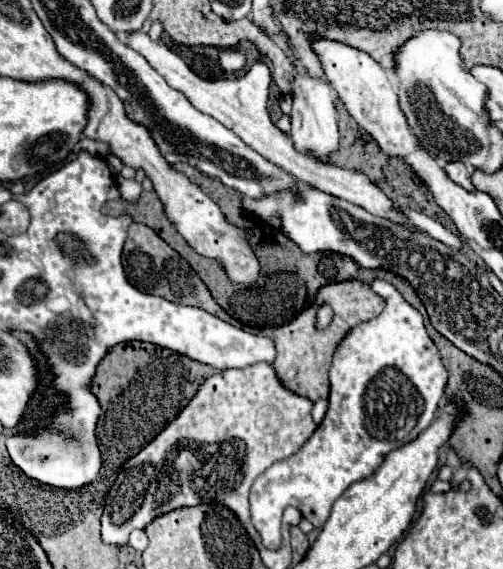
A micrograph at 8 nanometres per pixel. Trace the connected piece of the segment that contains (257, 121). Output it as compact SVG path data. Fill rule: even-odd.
M135 31L127 35L127 45L133 47L137 53L141 53L147 63L165 77L165 81L181 91L190 103L199 109L205 115L211 115L213 119L217 119L219 123L223 123L227 129L231 129L245 145L249 145L253 151L257 151L259 155L263 155L267 161L275 163L277 167L281 167L283 171L287 171L289 175L293 175L297 181L305 181L329 195L335 195L339 199L345 199L353 205L363 207L365 211L385 217L389 221L395 221L407 229L411 229L413 233L421 233L421 229L413 227L407 217L399 211L399 207L367 177L363 177L363 173L355 173L349 169L339 169L339 165L331 165L329 161L321 161L317 159L313 153L299 153L291 141L291 135L283 133L269 117L267 111L267 89L269 89L269 81L271 81L271 73L269 67L265 63L255 63L243 77L237 79L215 79L215 81L207 81L197 77L187 63L175 55L167 45L163 45L161 41L151 41L147 33L143 31Z

